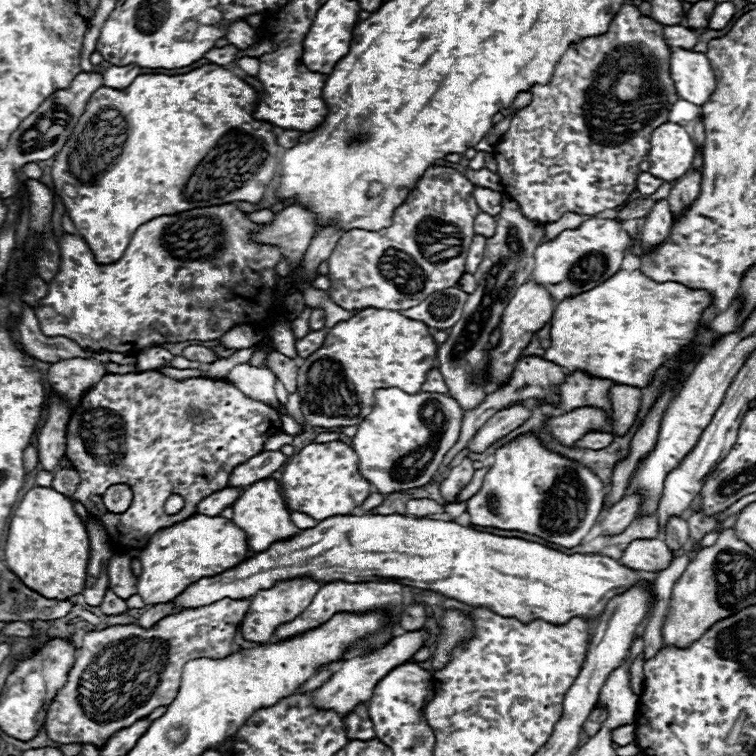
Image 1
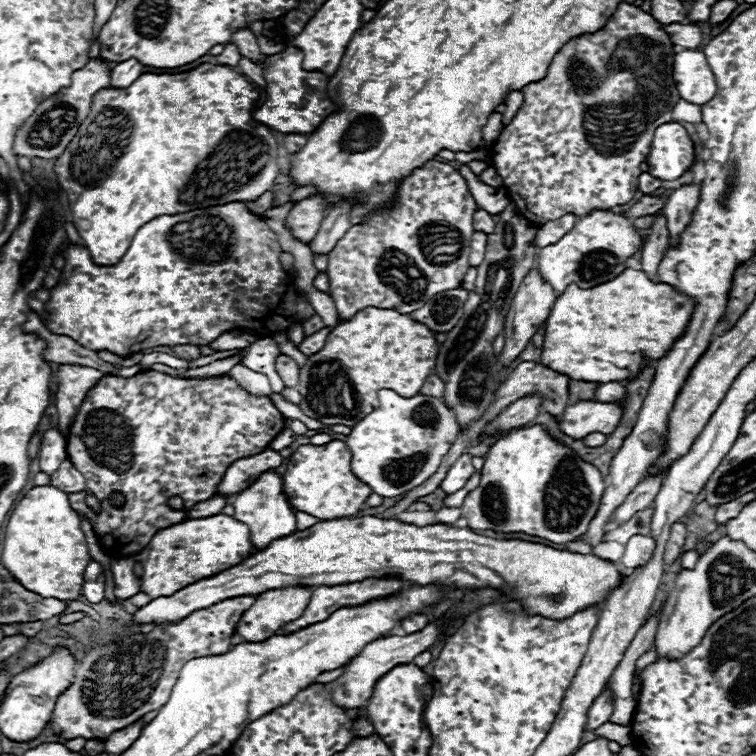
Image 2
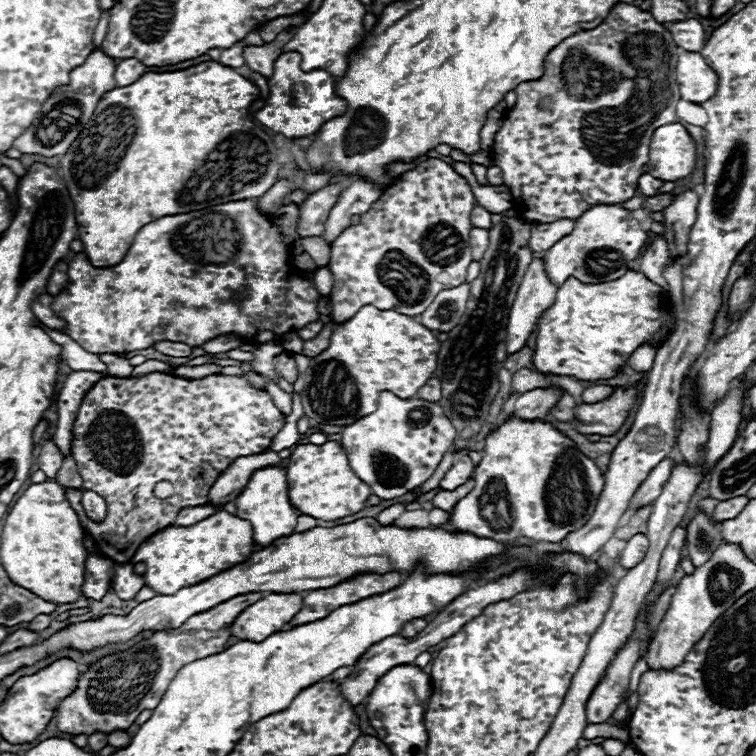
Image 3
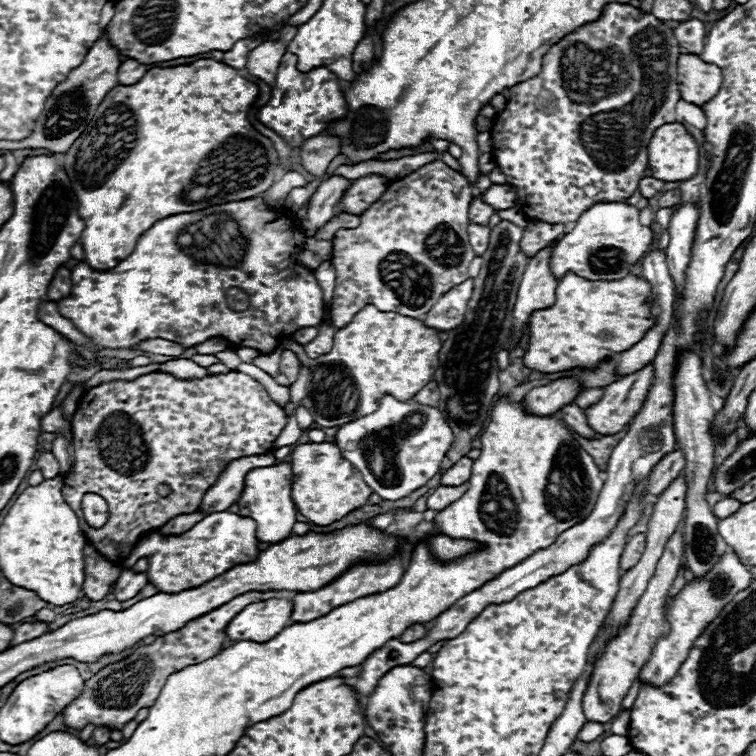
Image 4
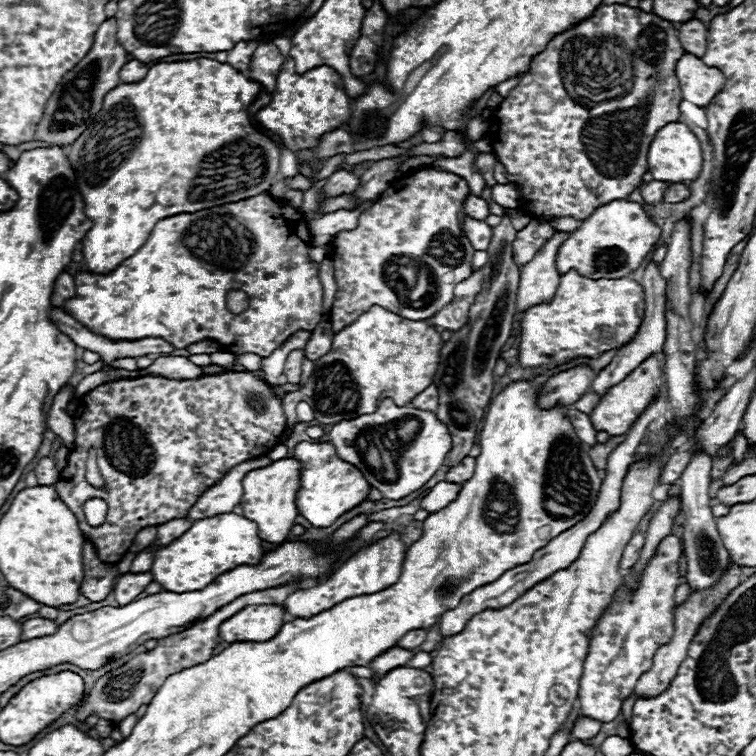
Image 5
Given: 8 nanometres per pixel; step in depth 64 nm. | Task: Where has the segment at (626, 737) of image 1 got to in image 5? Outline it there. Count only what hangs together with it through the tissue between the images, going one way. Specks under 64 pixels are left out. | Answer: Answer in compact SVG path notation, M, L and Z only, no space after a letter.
M580 716L580 722L576 722L574 730L572 730L572 736L576 740L592 740L598 732L600 732L600 722L598 720L592 720L592 718L586 718L586 716Z

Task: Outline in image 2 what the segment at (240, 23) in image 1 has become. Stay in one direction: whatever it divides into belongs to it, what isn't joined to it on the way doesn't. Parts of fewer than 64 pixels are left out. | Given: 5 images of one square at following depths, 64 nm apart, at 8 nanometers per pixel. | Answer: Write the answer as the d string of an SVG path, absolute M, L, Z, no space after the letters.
M240 28L240 30L236 30L236 32L232 34L232 40L230 40L230 42L236 44L238 50L240 50L240 54L246 56L246 58L250 58L252 62L262 62L262 60L266 58L264 54L260 54L258 44L256 44L256 36L250 32L250 28Z

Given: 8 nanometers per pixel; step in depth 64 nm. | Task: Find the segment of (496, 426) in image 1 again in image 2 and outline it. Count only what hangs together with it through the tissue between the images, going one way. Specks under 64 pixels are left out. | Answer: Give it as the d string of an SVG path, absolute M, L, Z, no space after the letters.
M526 396L526 398L520 398L520 400L512 402L508 408L504 408L496 416L496 420L500 424L500 432L508 432L512 428L524 426L530 420L534 420L540 404L542 404L542 400L538 396Z

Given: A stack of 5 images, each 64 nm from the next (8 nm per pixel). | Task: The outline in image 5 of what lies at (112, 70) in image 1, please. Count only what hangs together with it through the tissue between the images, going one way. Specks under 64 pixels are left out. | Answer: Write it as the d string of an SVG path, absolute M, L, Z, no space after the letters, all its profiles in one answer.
M130 60L120 68L120 82L124 82L124 84L138 82L146 76L146 72L148 72L148 64L142 64L138 60Z

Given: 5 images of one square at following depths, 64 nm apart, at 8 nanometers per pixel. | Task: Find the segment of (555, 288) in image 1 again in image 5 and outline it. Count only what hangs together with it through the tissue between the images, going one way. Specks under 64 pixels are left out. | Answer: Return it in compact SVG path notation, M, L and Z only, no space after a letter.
M614 200L610 204L598 206L588 218L584 218L584 222L574 232L568 234L568 238L558 248L556 270L560 274L566 274L568 270L576 270L578 274L582 274L586 278L592 278L592 280L624 278L642 264L642 260L652 252L652 248L658 244L658 240L660 240L660 228L650 220L650 216L648 216L648 212L644 210L642 204L628 202L628 200Z

